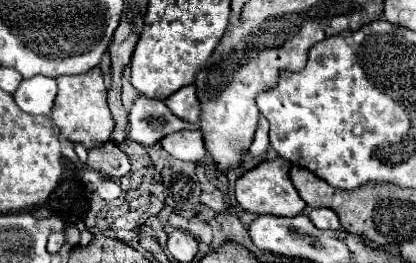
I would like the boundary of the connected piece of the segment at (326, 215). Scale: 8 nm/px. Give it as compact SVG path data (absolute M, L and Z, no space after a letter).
M314 208L314 210L310 210L308 218L320 230L340 230L342 228L336 212L330 208Z

